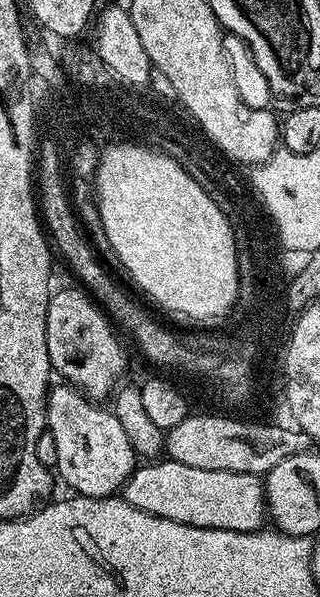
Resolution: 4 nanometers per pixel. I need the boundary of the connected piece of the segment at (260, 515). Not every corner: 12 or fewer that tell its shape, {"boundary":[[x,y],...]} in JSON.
{"boundary":[[136,466],[121,497],[153,517],[237,533],[268,518],[260,476]]}

